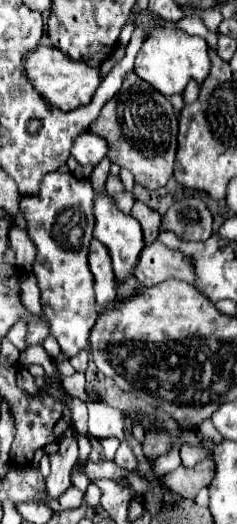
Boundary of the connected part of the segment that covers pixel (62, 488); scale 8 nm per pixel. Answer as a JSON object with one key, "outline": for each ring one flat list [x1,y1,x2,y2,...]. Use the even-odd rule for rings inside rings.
{"outline":[[69,428,59,440,59,451,49,456,50,475,46,479,46,491,53,499,59,498,71,485,70,473,77,462,79,432]]}

